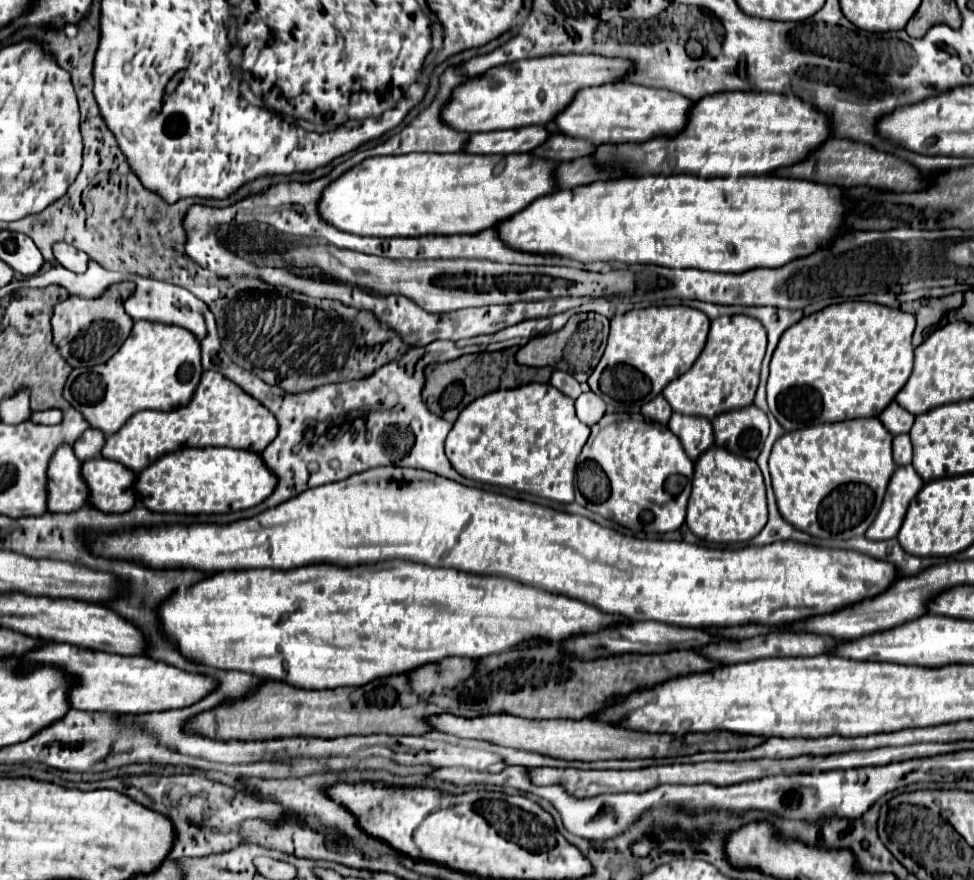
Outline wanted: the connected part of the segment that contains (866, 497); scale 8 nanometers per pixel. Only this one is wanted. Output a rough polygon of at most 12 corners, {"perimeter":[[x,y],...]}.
{"perimeter":[[879,418],[783,434],[779,512],[815,538],[863,536],[889,478]]}

